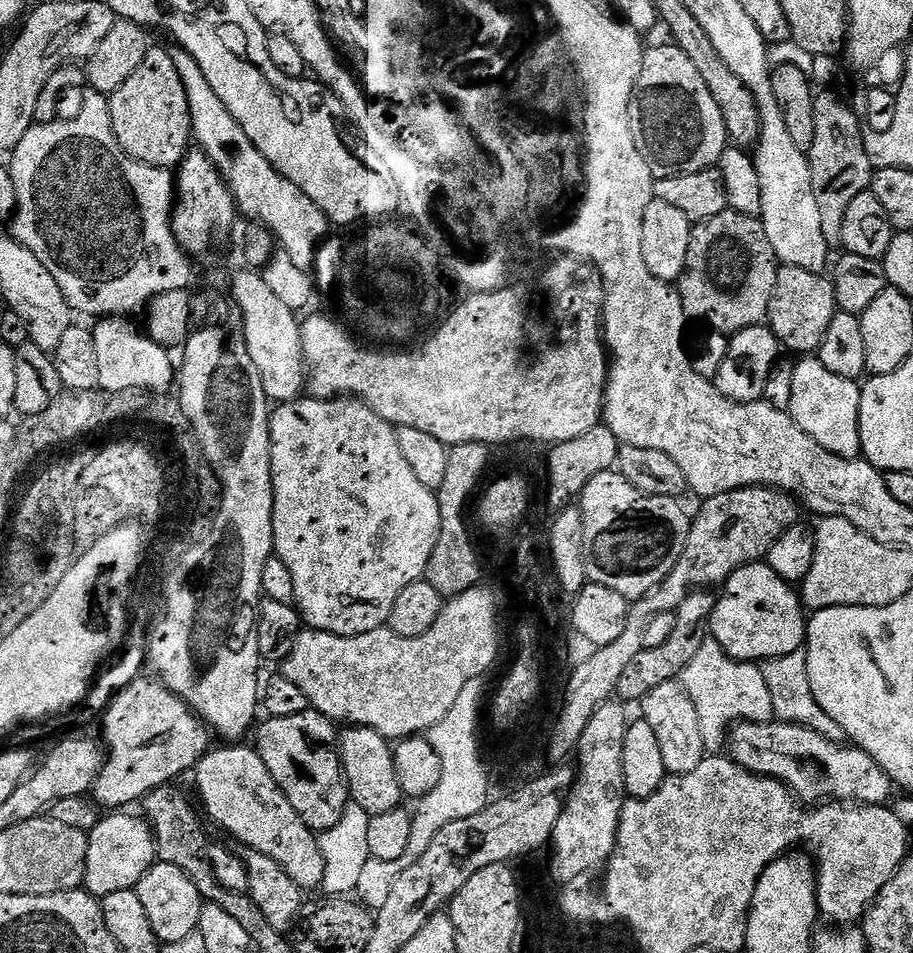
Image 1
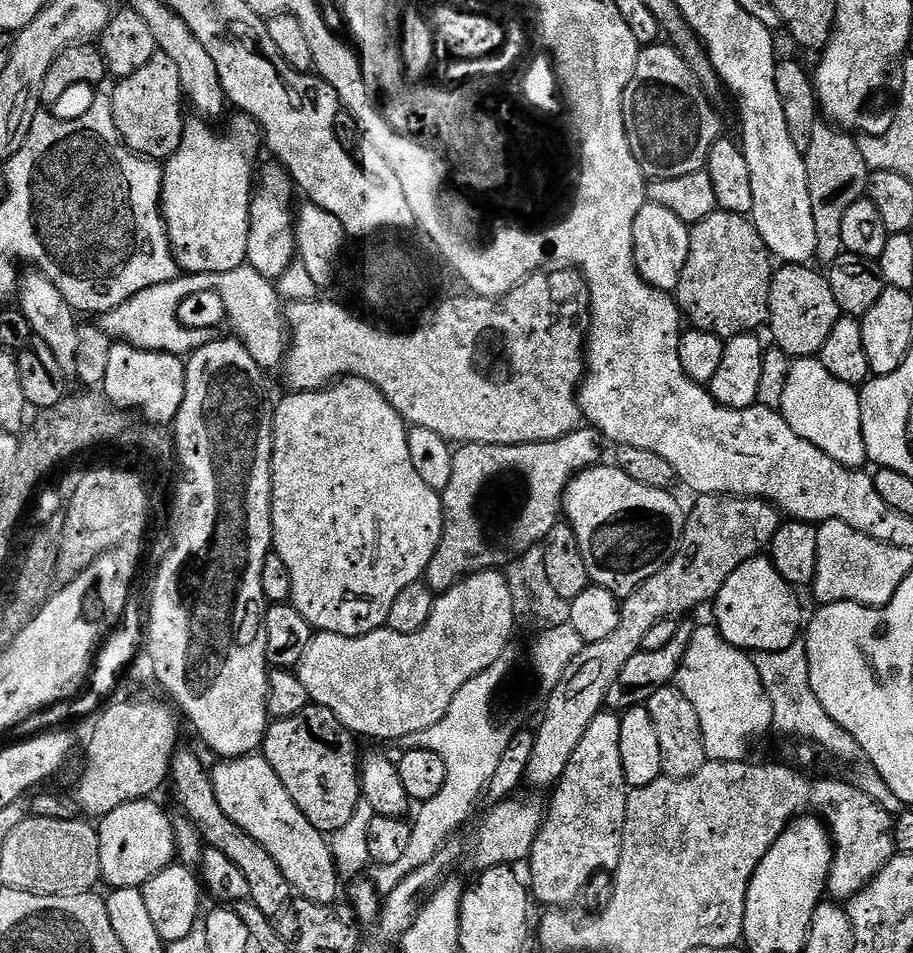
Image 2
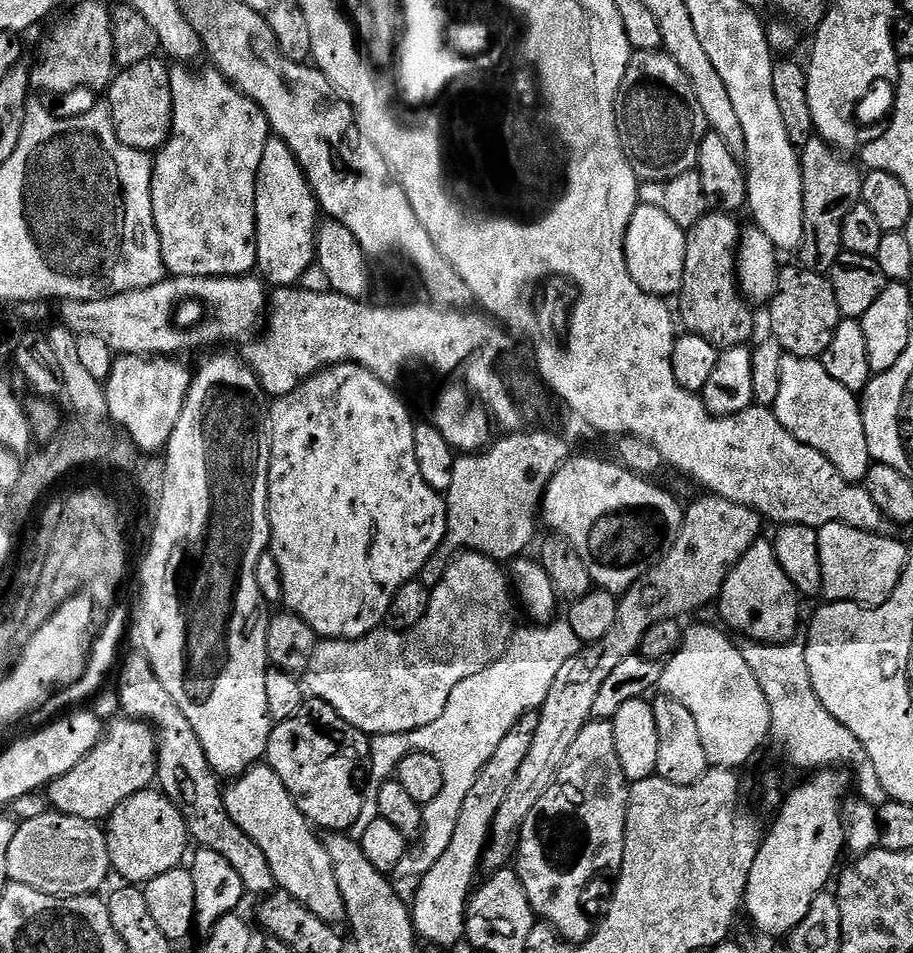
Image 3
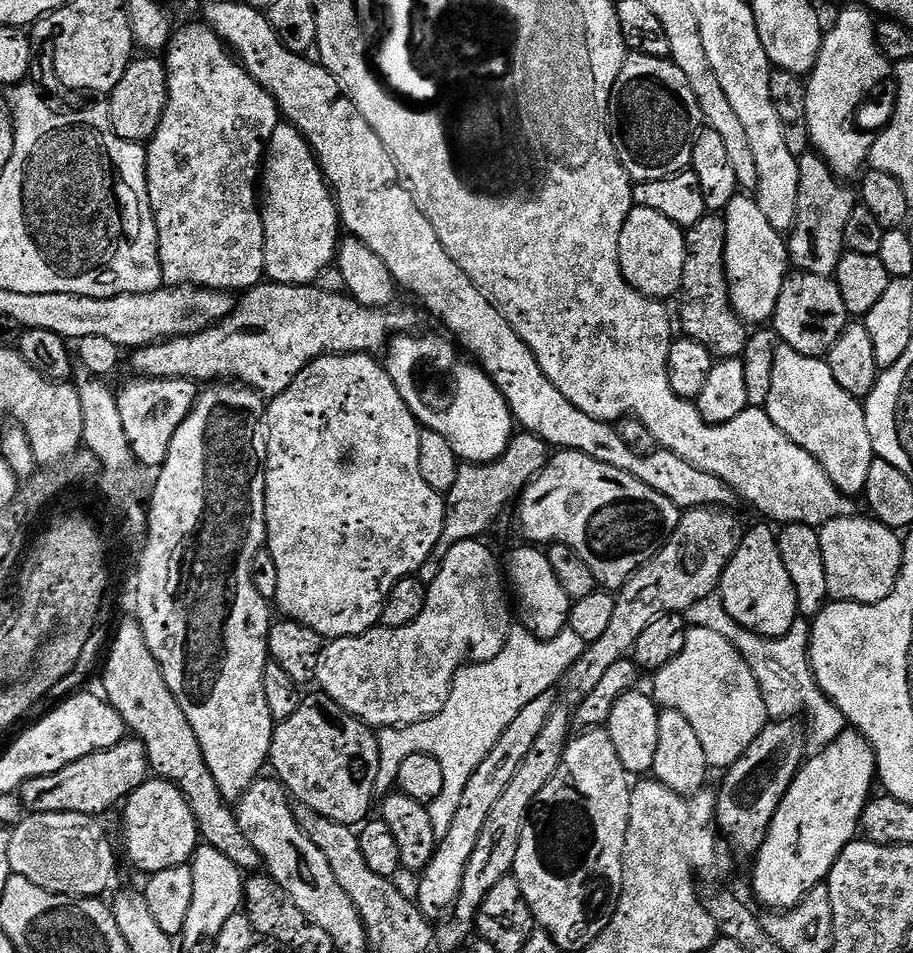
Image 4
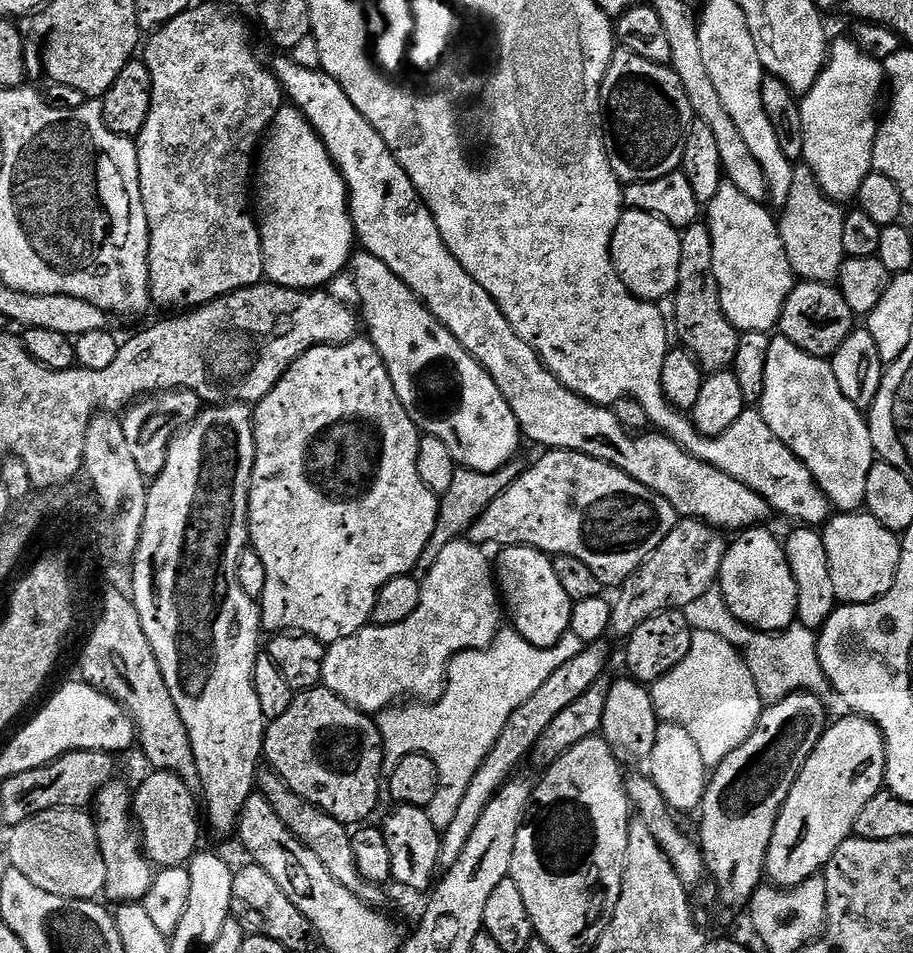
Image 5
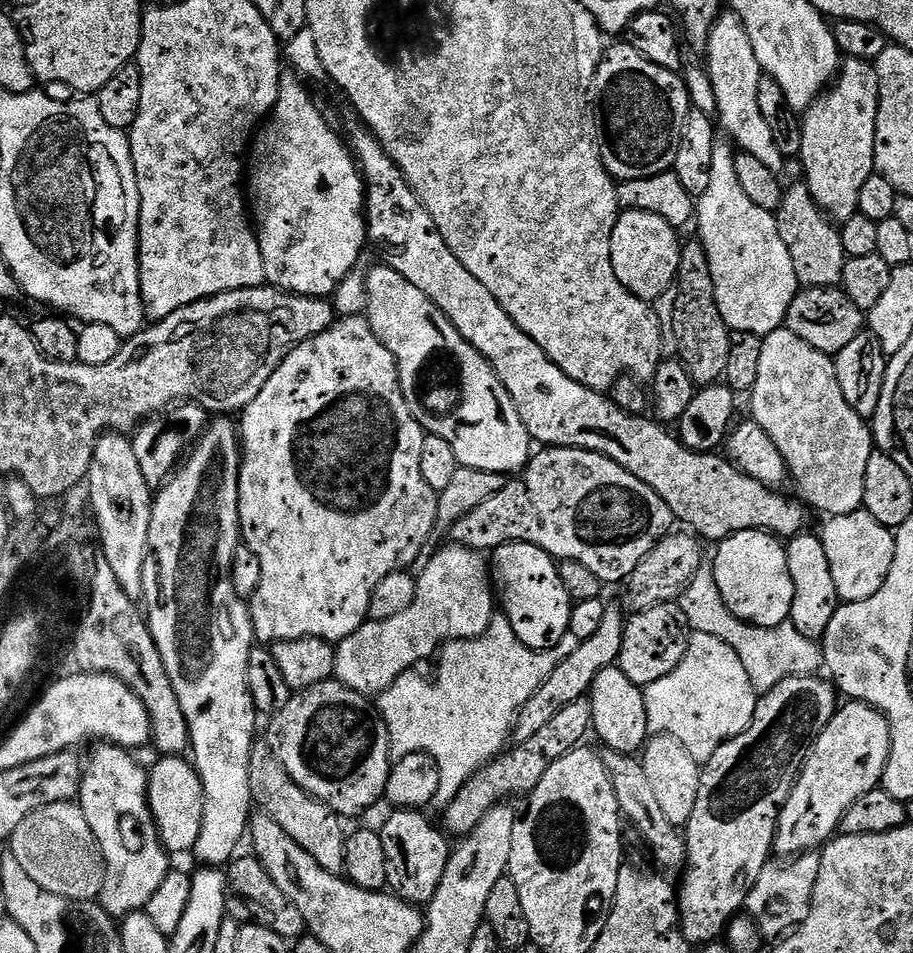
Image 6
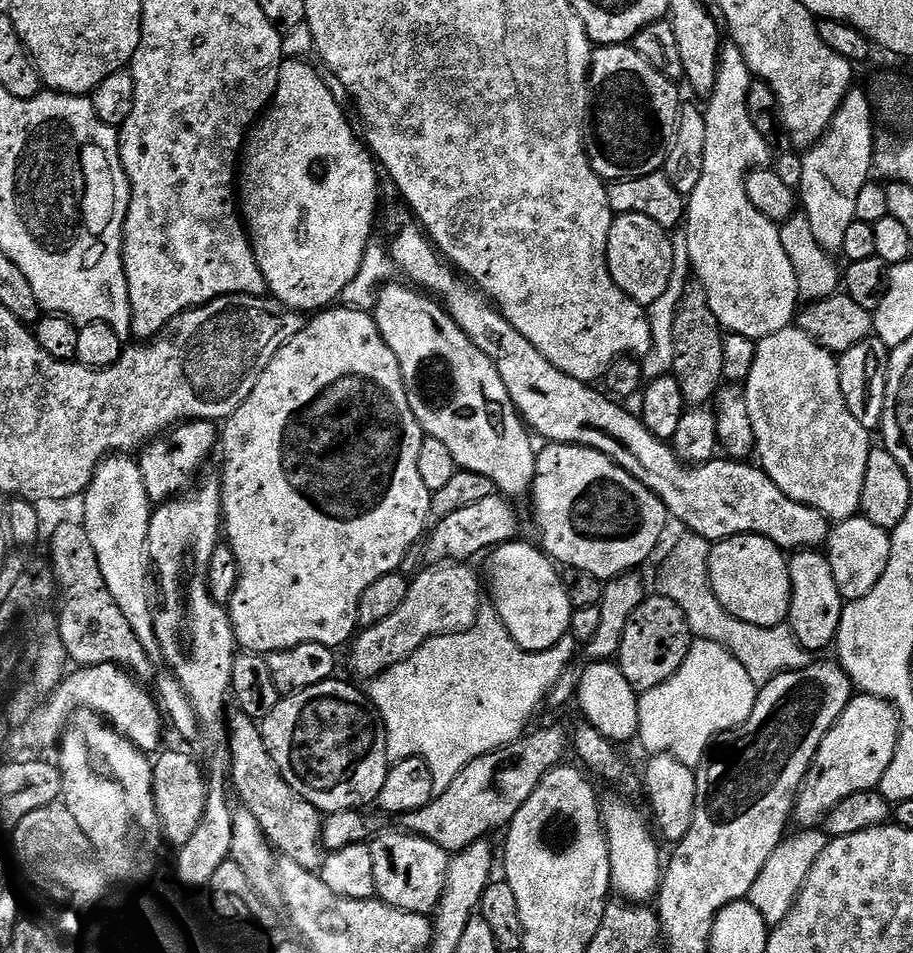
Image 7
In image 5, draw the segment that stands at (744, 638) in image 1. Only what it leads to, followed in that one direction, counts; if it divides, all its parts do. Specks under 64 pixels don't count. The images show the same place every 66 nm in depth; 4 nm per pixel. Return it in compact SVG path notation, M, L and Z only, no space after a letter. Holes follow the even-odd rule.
M757 526L745 528L739 533L735 541L729 543L726 554L722 558L718 587L726 598L726 606L734 618L738 618L743 624L756 628L759 632L782 632L791 624L797 623L796 607L798 606L798 586L794 582L794 574L790 570L790 562L784 553L784 545L781 537L767 532L767 527Z

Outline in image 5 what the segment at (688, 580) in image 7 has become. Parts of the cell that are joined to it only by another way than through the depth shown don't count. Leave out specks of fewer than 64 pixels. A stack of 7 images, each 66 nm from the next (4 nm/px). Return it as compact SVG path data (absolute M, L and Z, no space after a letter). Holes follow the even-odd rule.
M716 586L702 594L702 598L690 602L690 606L686 606L682 611L693 632L718 634L718 638L726 638L730 646L739 650L740 657L746 662L754 678L754 686L758 686L758 694L765 705L782 702L782 698L795 692L813 692L828 706L837 703L836 691L832 689L832 684L820 665L818 636L813 629L797 622L782 632L759 632L756 628L751 628L750 625L734 618L734 614L730 614L726 598Z

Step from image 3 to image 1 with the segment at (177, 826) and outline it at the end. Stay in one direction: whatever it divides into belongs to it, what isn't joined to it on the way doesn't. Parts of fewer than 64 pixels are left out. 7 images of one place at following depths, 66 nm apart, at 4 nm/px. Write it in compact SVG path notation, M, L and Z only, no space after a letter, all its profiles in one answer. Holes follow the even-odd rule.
M116 810L103 815L98 826L88 833L86 870L83 887L91 896L103 898L117 890L135 888L139 880L157 863L156 836L143 815L131 816L131 811Z

